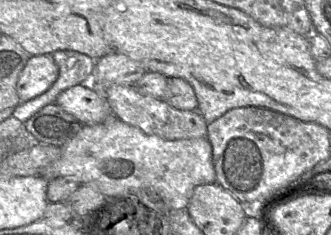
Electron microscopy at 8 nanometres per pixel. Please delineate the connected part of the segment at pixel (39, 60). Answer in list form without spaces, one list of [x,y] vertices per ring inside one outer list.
[[[50,54],[31,56],[17,81],[20,103],[45,93],[57,80],[58,74],[59,68]]]

